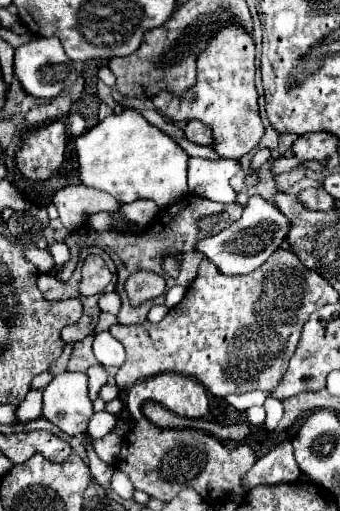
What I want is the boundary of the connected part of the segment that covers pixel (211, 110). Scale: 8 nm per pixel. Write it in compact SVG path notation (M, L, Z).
M236 25L220 29L210 47L198 55L196 85L186 97L180 101L168 91L160 91L152 103L168 119L200 119L204 125L210 125L216 153L224 159L240 159L264 137L264 125L258 113L258 91L254 85L254 39Z

